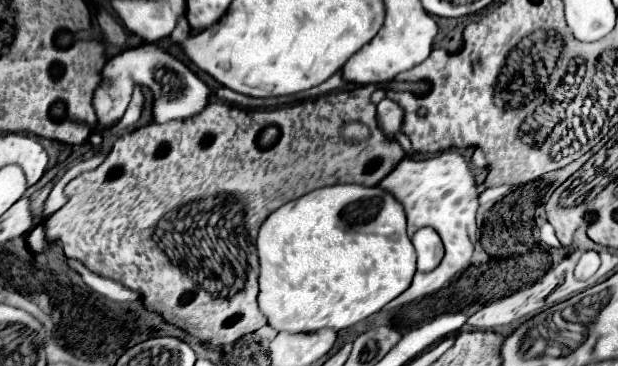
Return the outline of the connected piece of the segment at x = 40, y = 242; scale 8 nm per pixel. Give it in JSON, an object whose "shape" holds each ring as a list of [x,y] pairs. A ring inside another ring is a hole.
{"shape":[[[43,224],[33,228],[33,232],[27,236],[27,244],[33,252],[41,252],[45,246],[49,246],[49,242],[45,238],[45,232],[43,232]]]}

